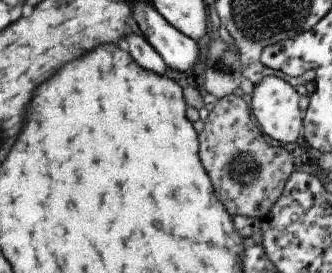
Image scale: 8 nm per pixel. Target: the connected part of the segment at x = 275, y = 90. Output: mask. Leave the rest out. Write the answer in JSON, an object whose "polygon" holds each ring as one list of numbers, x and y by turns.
{"polygon":[[267,76,252,91,252,95,248,97,250,110,259,122,263,135,267,135,281,144,293,143,301,137,303,114,299,106,300,96,291,84,277,76]]}

